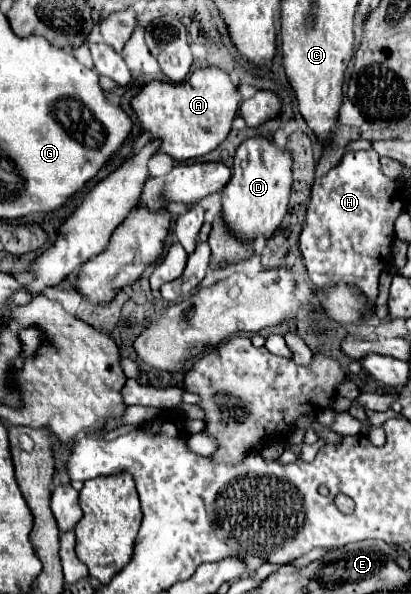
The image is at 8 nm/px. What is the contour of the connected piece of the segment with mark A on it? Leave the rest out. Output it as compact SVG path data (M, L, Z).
M202 67L196 69L188 81L182 83L172 83L172 81L152 81L146 87L138 91L138 95L132 99L132 109L138 115L138 123L144 133L150 135L150 141L160 141L158 153L166 153L176 161L186 161L194 159L200 155L206 155L214 151L230 133L230 125L234 115L238 113L240 105L240 95L236 85L230 81L230 75L224 73L222 69L216 67Z

